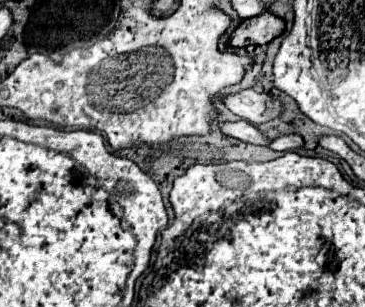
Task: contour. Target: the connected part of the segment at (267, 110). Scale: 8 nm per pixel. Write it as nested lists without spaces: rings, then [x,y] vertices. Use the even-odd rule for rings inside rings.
[[[244,89],[240,93],[228,95],[228,97],[224,97],[224,103],[228,105],[228,109],[234,115],[238,115],[240,119],[246,119],[254,125],[278,119],[284,111],[284,107],[278,99],[274,99],[268,93],[258,93],[254,89]]]

